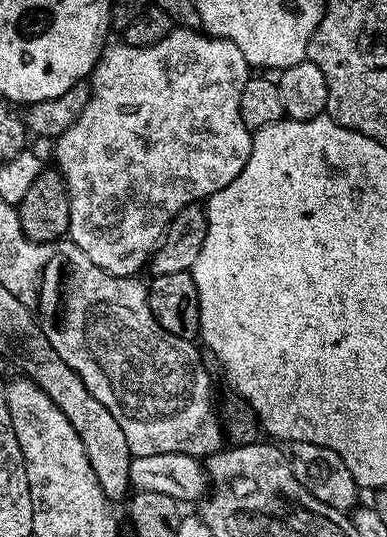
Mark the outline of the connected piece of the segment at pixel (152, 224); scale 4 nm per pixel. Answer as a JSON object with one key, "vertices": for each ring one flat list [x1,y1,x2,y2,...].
{"vertices":[[175,26,174,30,168,33,168,37,156,41,156,45,133,47,125,41,118,41,115,47,114,44,107,46,102,52,88,79,92,92,88,105,80,113,78,120,65,133,59,135,53,144,54,155,58,158,57,170,62,172,70,194,68,237,80,249,84,249,84,253,88,253,88,258,100,265,100,269,104,269,109,275,137,276,138,270,141,267,143,270,149,264,150,257,158,248,158,242,166,232,166,226,172,221,172,217,176,217,176,213,180,213,180,209,188,205,209,199,211,195,230,184,238,176,240,169,244,169,254,141,250,128,244,125,240,117,240,93,244,93,244,85,251,75,252,71,244,53,240,53,240,49,232,45,232,41,217,39,215,35,205,34,193,27]]}

